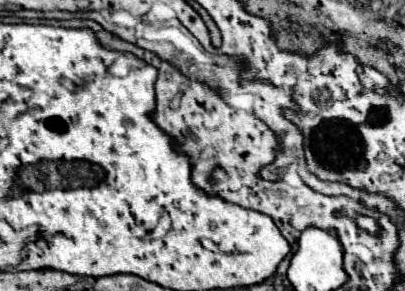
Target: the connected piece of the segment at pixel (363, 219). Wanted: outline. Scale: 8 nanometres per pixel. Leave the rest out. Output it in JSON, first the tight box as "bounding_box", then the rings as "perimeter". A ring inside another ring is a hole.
{"bounding_box":[352,213,382,235],"perimeter":[[[356,213],[352,219],[354,219],[354,223],[356,223],[362,231],[366,231],[366,233],[370,233],[370,235],[380,235],[380,233],[382,233],[382,227],[378,225],[378,221],[376,221],[374,217]]]}

